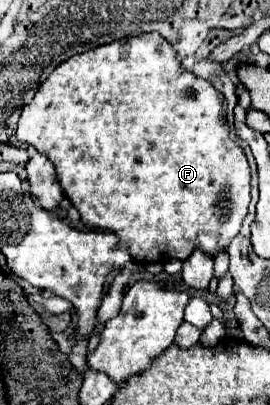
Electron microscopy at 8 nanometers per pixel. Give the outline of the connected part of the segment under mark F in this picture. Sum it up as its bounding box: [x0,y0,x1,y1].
[17,32,251,266]

